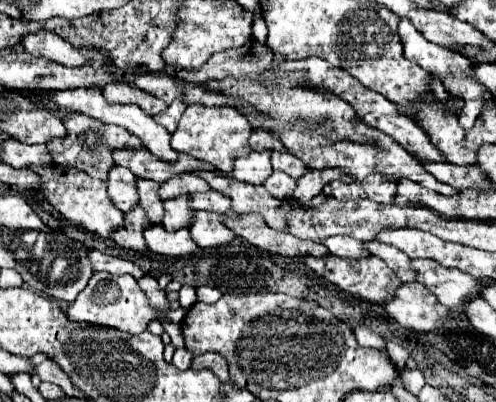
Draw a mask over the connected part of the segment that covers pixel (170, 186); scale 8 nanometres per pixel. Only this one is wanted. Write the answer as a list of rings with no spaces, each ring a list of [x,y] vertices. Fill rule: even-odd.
[[[181,173],[177,177],[171,177],[169,181],[161,183],[159,187],[159,197],[161,199],[171,199],[177,195],[189,195],[197,191],[207,191],[209,185],[205,179],[197,177],[195,173]]]

